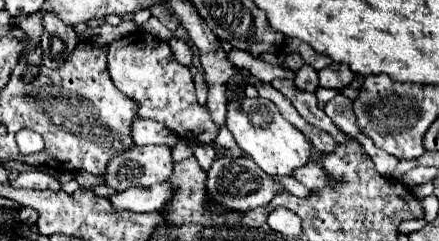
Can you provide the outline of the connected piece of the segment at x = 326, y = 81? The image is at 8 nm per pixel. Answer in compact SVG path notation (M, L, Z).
M334 63L334 65L324 67L322 71L318 71L318 77L320 77L320 85L322 85L322 87L344 89L344 87L350 85L350 81L354 79L354 73L348 69L348 65Z

